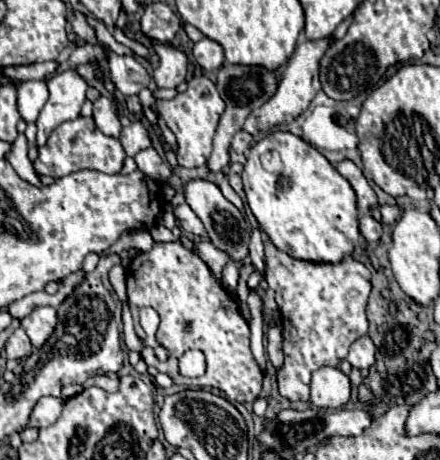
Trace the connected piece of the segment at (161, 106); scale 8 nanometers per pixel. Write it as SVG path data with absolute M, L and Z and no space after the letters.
M194 76L188 82L188 88L184 92L178 92L172 100L156 100L152 110L164 118L168 128L174 132L176 142L178 142L178 164L184 168L196 168L204 166L212 154L212 138L218 128L220 116L224 114L226 104L222 102L216 84L212 82L210 90L210 80L206 76Z

